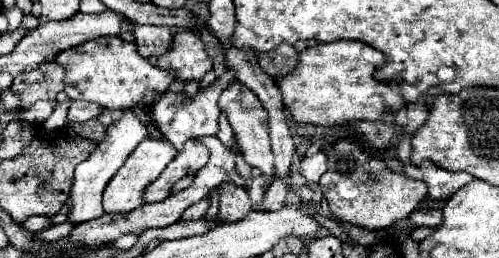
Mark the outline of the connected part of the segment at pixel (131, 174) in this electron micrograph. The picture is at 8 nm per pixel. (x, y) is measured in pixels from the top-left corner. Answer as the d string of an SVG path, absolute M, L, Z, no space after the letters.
M161 94L153 96L151 102L141 102L141 104L135 104L131 110L133 114L143 120L143 124L147 126L147 138L143 142L137 144L137 148L129 154L129 158L125 160L125 164L117 170L117 174L109 180L105 192L103 192L103 208L107 214L121 214L121 212L131 212L135 210L137 206L143 206L143 192L147 188L147 184L155 182L157 176L165 170L165 166L175 158L177 150L171 146L171 142L165 140L165 136L159 132L159 128L155 128L155 124L151 122L151 116L149 116L149 106L153 106L157 100L161 98Z

